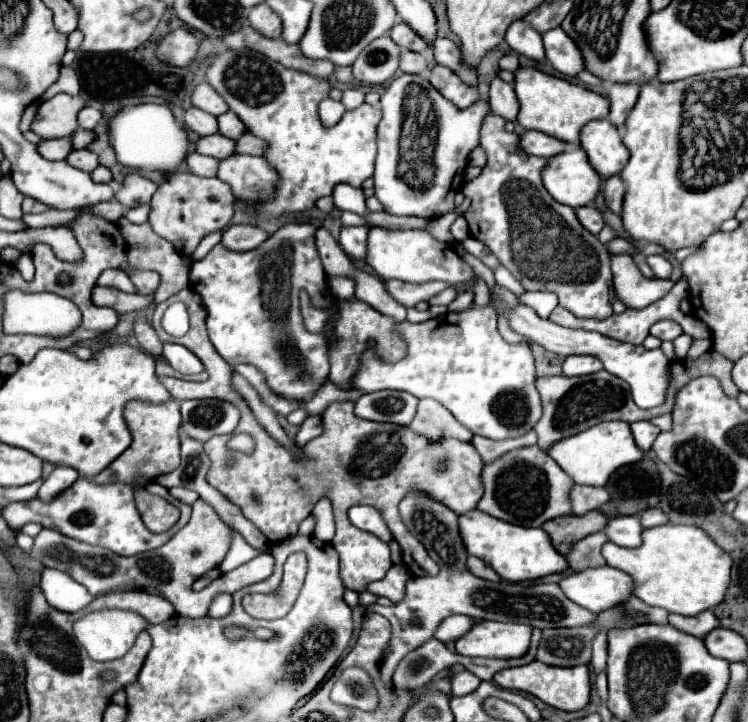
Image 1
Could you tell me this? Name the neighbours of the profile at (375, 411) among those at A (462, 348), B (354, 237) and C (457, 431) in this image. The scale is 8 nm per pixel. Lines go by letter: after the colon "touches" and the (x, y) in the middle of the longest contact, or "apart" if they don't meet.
A: touches (396, 390)
B: apart
C: touches (415, 412)

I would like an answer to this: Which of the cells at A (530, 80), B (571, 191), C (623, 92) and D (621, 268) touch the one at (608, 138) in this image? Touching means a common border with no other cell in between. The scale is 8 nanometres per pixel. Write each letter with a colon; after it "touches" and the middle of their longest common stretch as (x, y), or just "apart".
A: touches (586, 124)
B: touches (590, 163)
C: touches (613, 124)
D: apart

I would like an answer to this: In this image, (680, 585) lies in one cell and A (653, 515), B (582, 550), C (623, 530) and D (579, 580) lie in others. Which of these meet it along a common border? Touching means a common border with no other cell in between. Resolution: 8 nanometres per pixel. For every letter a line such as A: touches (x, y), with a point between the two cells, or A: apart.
A: touches (656, 526)
B: touches (601, 552)
C: touches (625, 546)
D: touches (626, 574)

